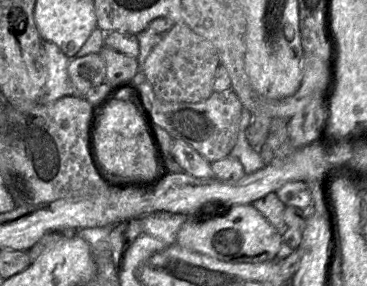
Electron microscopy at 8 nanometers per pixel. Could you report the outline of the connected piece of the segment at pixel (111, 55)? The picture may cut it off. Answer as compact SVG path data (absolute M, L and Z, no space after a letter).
M106 45L99 52L105 62L105 82L114 85L130 79L135 79L139 64L136 58L124 55Z

